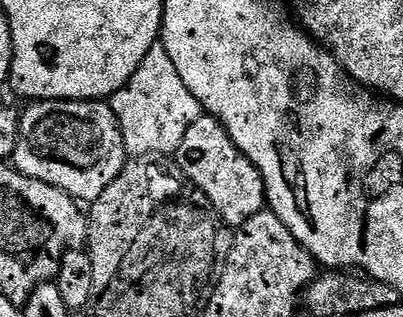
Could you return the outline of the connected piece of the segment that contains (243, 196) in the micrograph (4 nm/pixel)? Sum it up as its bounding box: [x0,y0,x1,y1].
[175,116,266,228]

